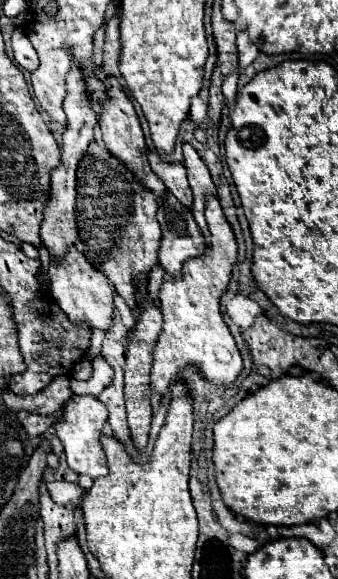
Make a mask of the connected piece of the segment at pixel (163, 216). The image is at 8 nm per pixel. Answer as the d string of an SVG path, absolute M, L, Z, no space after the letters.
M172 193L158 199L158 221L162 225L158 261L168 277L178 277L184 261L204 253L204 235L192 217L192 209L184 207Z

